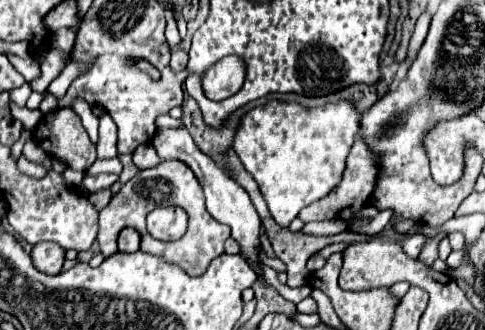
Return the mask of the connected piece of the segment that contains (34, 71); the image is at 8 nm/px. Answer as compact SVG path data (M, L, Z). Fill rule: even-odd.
M7 52L5 56L7 56L7 58L9 58L9 62L13 64L13 68L25 76L25 80L27 80L27 82L39 76L39 64L35 64L35 60L33 60L33 58L19 58L19 56L9 54L9 52Z

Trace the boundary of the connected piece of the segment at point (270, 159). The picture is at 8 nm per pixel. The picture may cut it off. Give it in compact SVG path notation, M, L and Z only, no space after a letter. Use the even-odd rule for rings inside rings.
M271 100L245 114L233 148L245 170L259 184L279 226L287 228L301 208L325 198L341 182L345 156L359 132L359 118L361 114L347 100L311 110L295 102Z

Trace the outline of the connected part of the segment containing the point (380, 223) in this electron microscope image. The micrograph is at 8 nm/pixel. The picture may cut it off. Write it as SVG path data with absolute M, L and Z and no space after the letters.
M383 210L369 223L364 223L356 227L350 227L349 231L367 235L378 234L388 224L392 215L392 210Z

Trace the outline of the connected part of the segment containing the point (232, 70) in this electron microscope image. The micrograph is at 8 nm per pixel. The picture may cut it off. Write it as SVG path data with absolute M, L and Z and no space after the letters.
M225 56L201 76L203 92L209 100L225 100L241 90L245 82L245 64L239 56Z

